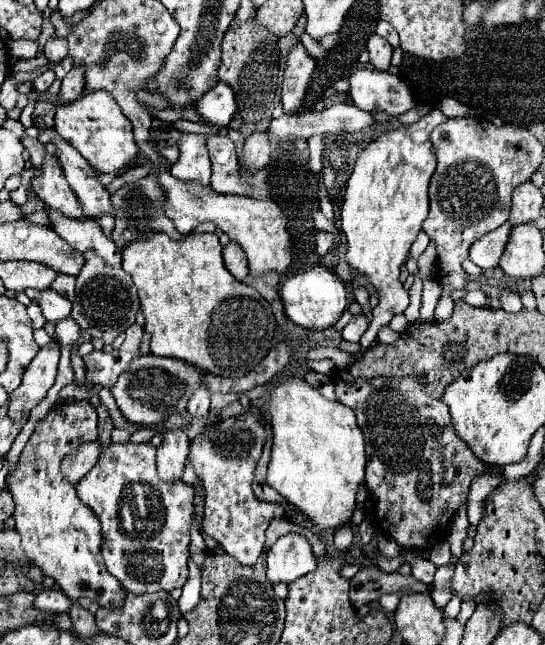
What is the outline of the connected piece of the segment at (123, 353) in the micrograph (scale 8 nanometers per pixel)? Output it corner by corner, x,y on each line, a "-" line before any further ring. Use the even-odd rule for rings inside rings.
133,323
127,333
125,341
119,349
111,351
91,351
89,355
83,357
85,367
87,367
87,381
93,385
101,385
111,389
119,375
129,367
129,363
141,355
139,353
139,341
143,337
143,327

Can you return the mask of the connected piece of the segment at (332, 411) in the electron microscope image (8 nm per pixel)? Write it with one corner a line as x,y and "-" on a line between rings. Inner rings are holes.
301,379
277,383
269,391
273,447
267,483
321,531
343,527
355,511
357,489
365,479
365,443
355,413
325,399

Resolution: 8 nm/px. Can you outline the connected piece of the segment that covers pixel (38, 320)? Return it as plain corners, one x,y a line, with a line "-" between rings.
31,303
31,305
27,307
27,313
29,313
29,317
31,317
31,321
33,321
33,329
41,329
41,327
45,325
45,317
43,317
43,313
41,313
41,309
39,309
39,305
35,305
35,303

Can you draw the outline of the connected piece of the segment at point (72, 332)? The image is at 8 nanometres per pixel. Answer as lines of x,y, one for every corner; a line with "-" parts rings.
67,317
67,319
63,319
63,321
57,323
55,339
57,339
59,345
71,345
71,347
77,347
77,345
79,345
81,329
79,329
79,325
75,323
73,317

